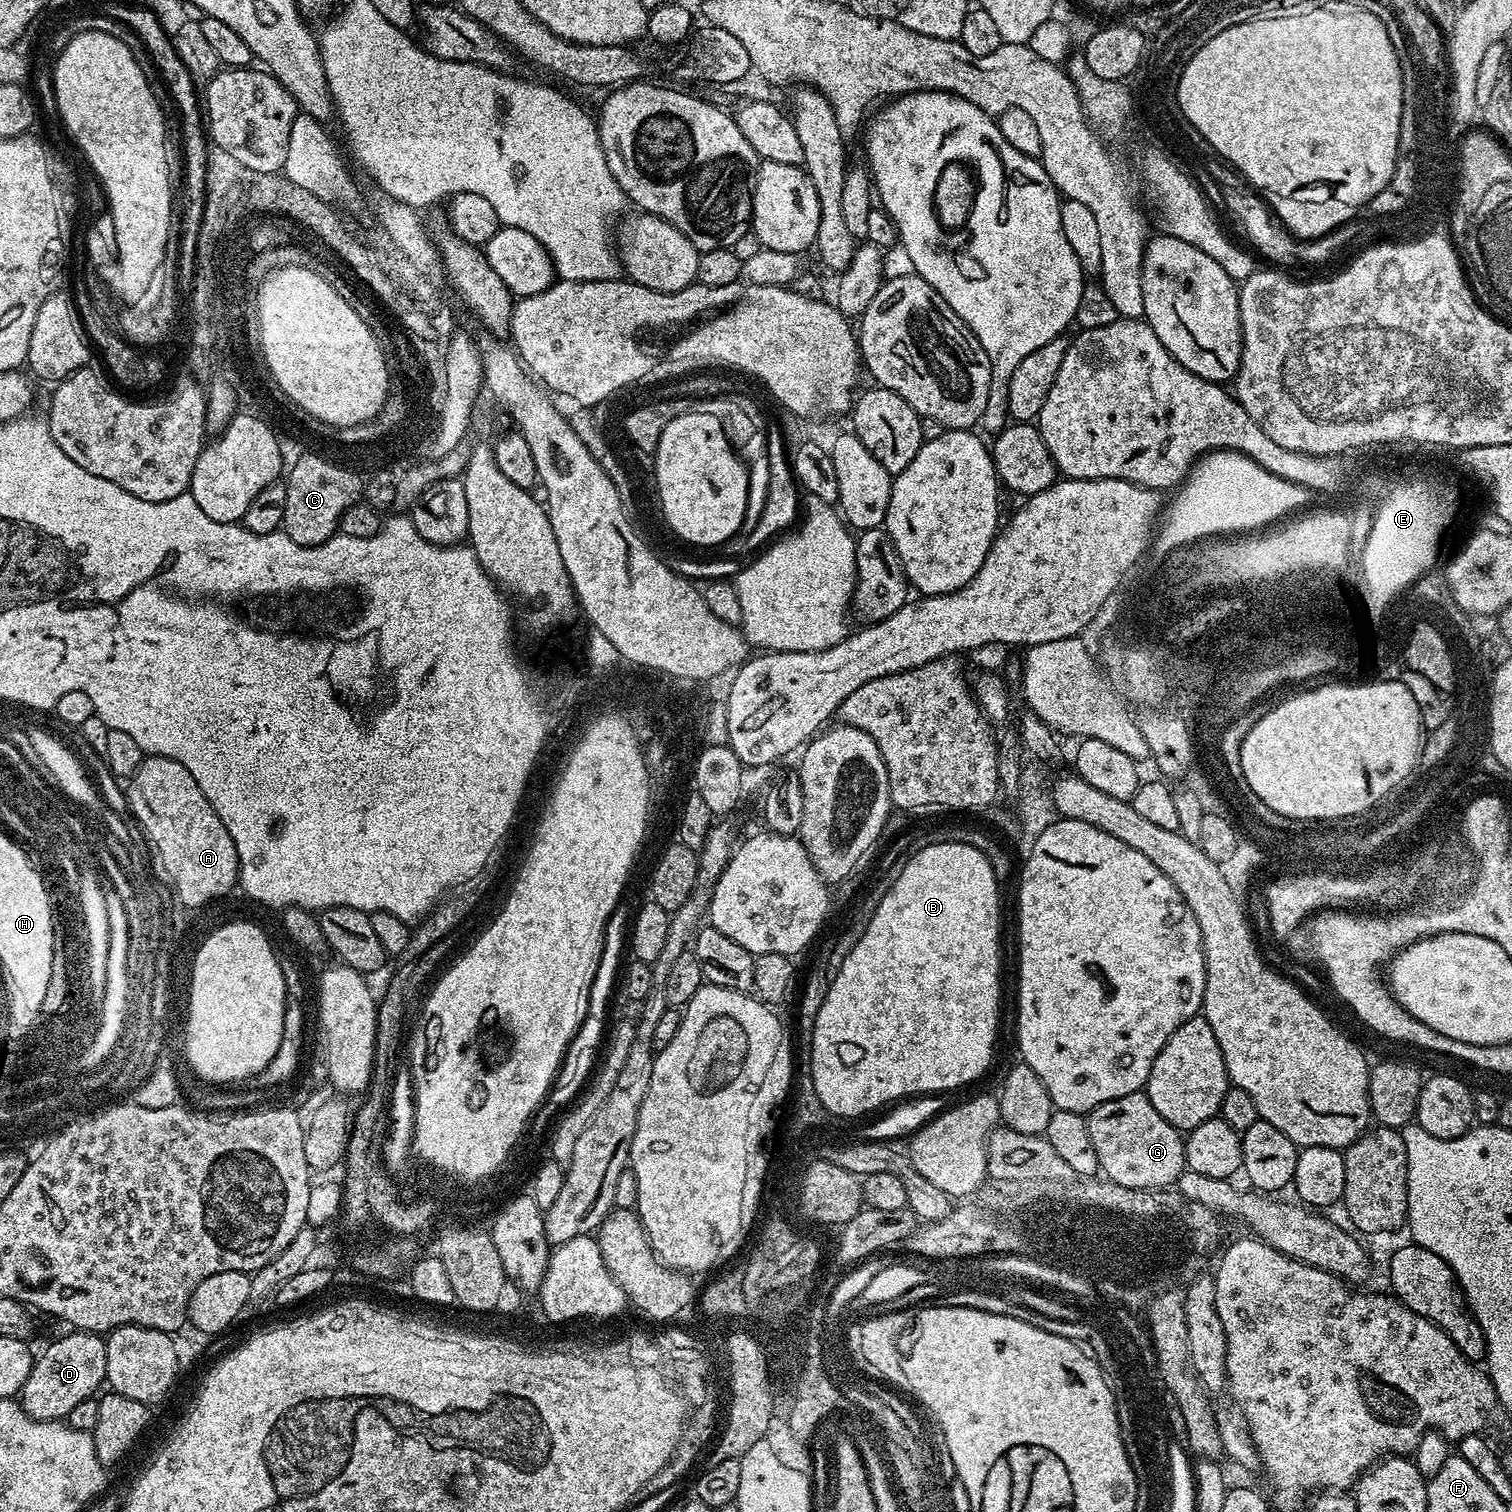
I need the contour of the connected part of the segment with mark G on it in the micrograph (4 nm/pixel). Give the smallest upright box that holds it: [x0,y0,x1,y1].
[1086,1091,1186,1190]

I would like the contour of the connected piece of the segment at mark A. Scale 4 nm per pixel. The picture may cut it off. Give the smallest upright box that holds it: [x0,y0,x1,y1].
[127,755,238,904]

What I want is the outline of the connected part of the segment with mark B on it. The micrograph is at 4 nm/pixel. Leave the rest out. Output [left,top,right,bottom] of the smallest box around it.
[810,840,1001,1117]

